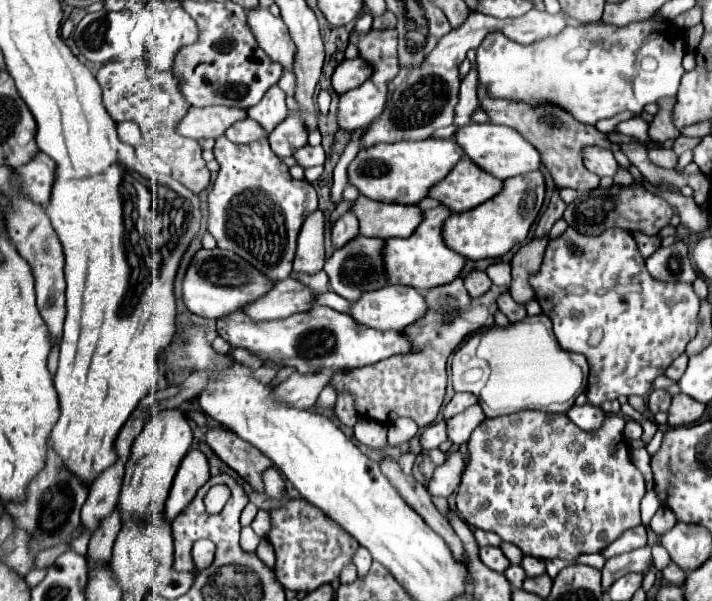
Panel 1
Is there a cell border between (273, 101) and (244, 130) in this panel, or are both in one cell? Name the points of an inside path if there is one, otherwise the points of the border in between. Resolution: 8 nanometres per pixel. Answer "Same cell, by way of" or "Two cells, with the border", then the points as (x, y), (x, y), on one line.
Two cells, with the border (247, 117), (250, 117), (252, 118), (252, 120), (255, 120), (255, 123), (258, 123), (267, 133)

